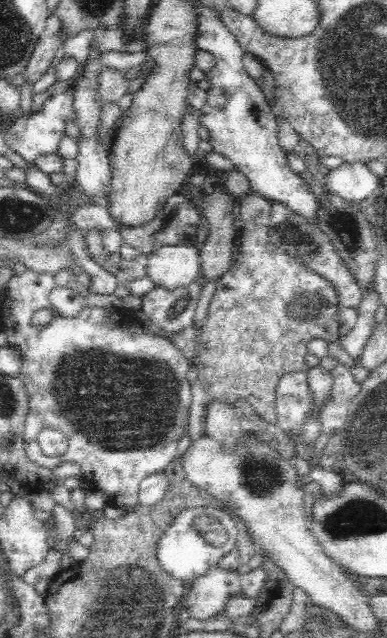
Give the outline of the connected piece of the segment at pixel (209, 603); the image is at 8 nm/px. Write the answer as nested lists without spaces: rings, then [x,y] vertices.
[[[211,568],[193,582],[183,598],[182,607],[189,612],[190,620],[208,620],[223,611],[231,597],[240,596],[240,590],[240,575],[237,571]]]

